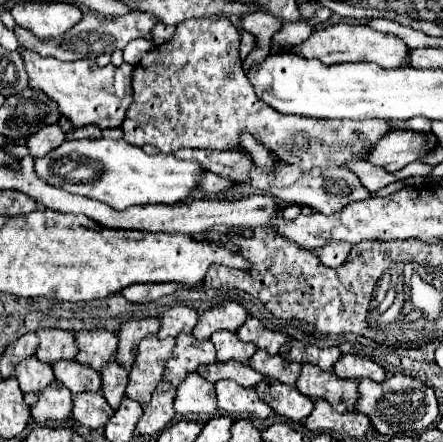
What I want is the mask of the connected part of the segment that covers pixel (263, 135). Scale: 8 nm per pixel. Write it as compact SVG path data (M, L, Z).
M192 19L178 25L172 41L150 49L134 69L134 103L130 105L126 119L122 123L124 139L130 145L154 145L162 153L174 153L182 147L192 149L240 149L240 133L252 133L266 149L270 149L280 161L290 165L300 165L302 169L320 167L342 167L348 161L364 161L364 153L388 133L388 121L326 121L308 119L296 115L276 113L272 107L264 105L254 93L244 71L240 71L240 33L230 21L220 19Z

